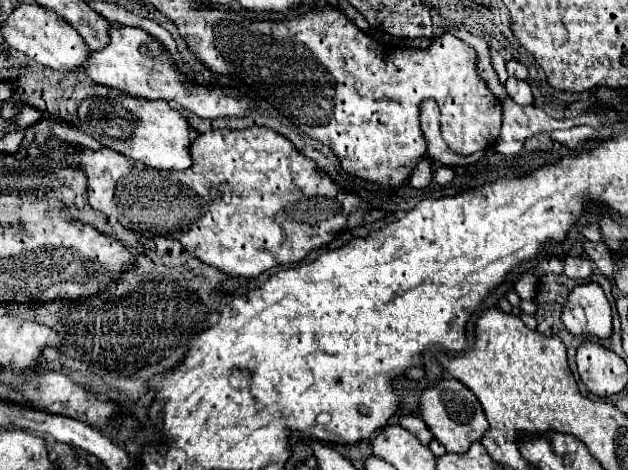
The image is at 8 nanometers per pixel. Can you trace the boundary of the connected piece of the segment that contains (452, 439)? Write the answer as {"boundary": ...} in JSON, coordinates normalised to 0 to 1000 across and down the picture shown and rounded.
{"boundary":[[[709,806],[696,819],[683,823],[670,840],[670,891],[686,909],[686,921],[696,938],[702,938],[715,964],[744,964],[756,938],[766,938],[779,913],[779,896],[766,857],[756,840],[728,806]]]}

